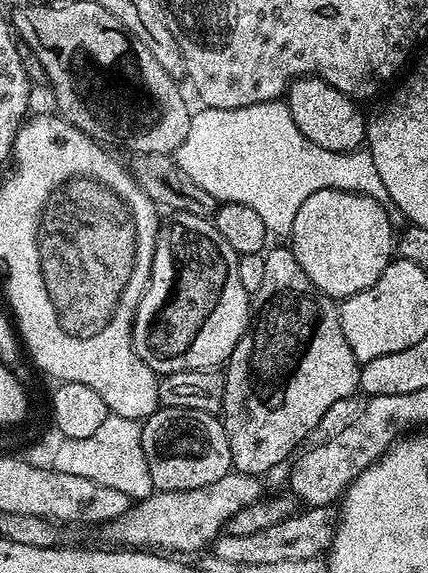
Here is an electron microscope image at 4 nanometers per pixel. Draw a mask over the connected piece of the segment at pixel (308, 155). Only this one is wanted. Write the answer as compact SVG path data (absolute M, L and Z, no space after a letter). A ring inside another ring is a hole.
M284 101L246 105L238 109L214 109L213 107L204 107L200 109L200 112L197 110L190 121L190 133L186 133L186 141L182 141L182 145L174 152L174 158L182 173L184 173L194 185L201 186L210 197L220 203L250 205L250 209L255 209L256 212L261 215L262 221L266 221L268 230L273 236L291 236L292 226L294 225L294 213L298 213L298 209L302 209L302 201L306 201L306 197L310 197L310 193L318 193L318 189L353 191L359 195L368 195L372 199L379 199L381 201L387 200L388 198L386 189L382 185L382 177L378 177L378 169L374 169L374 161L367 150L331 151L330 149L322 149L322 145L314 145L314 141L302 137L302 132L298 130L298 125L294 125L294 117L290 117L290 109L288 108L287 102Z

